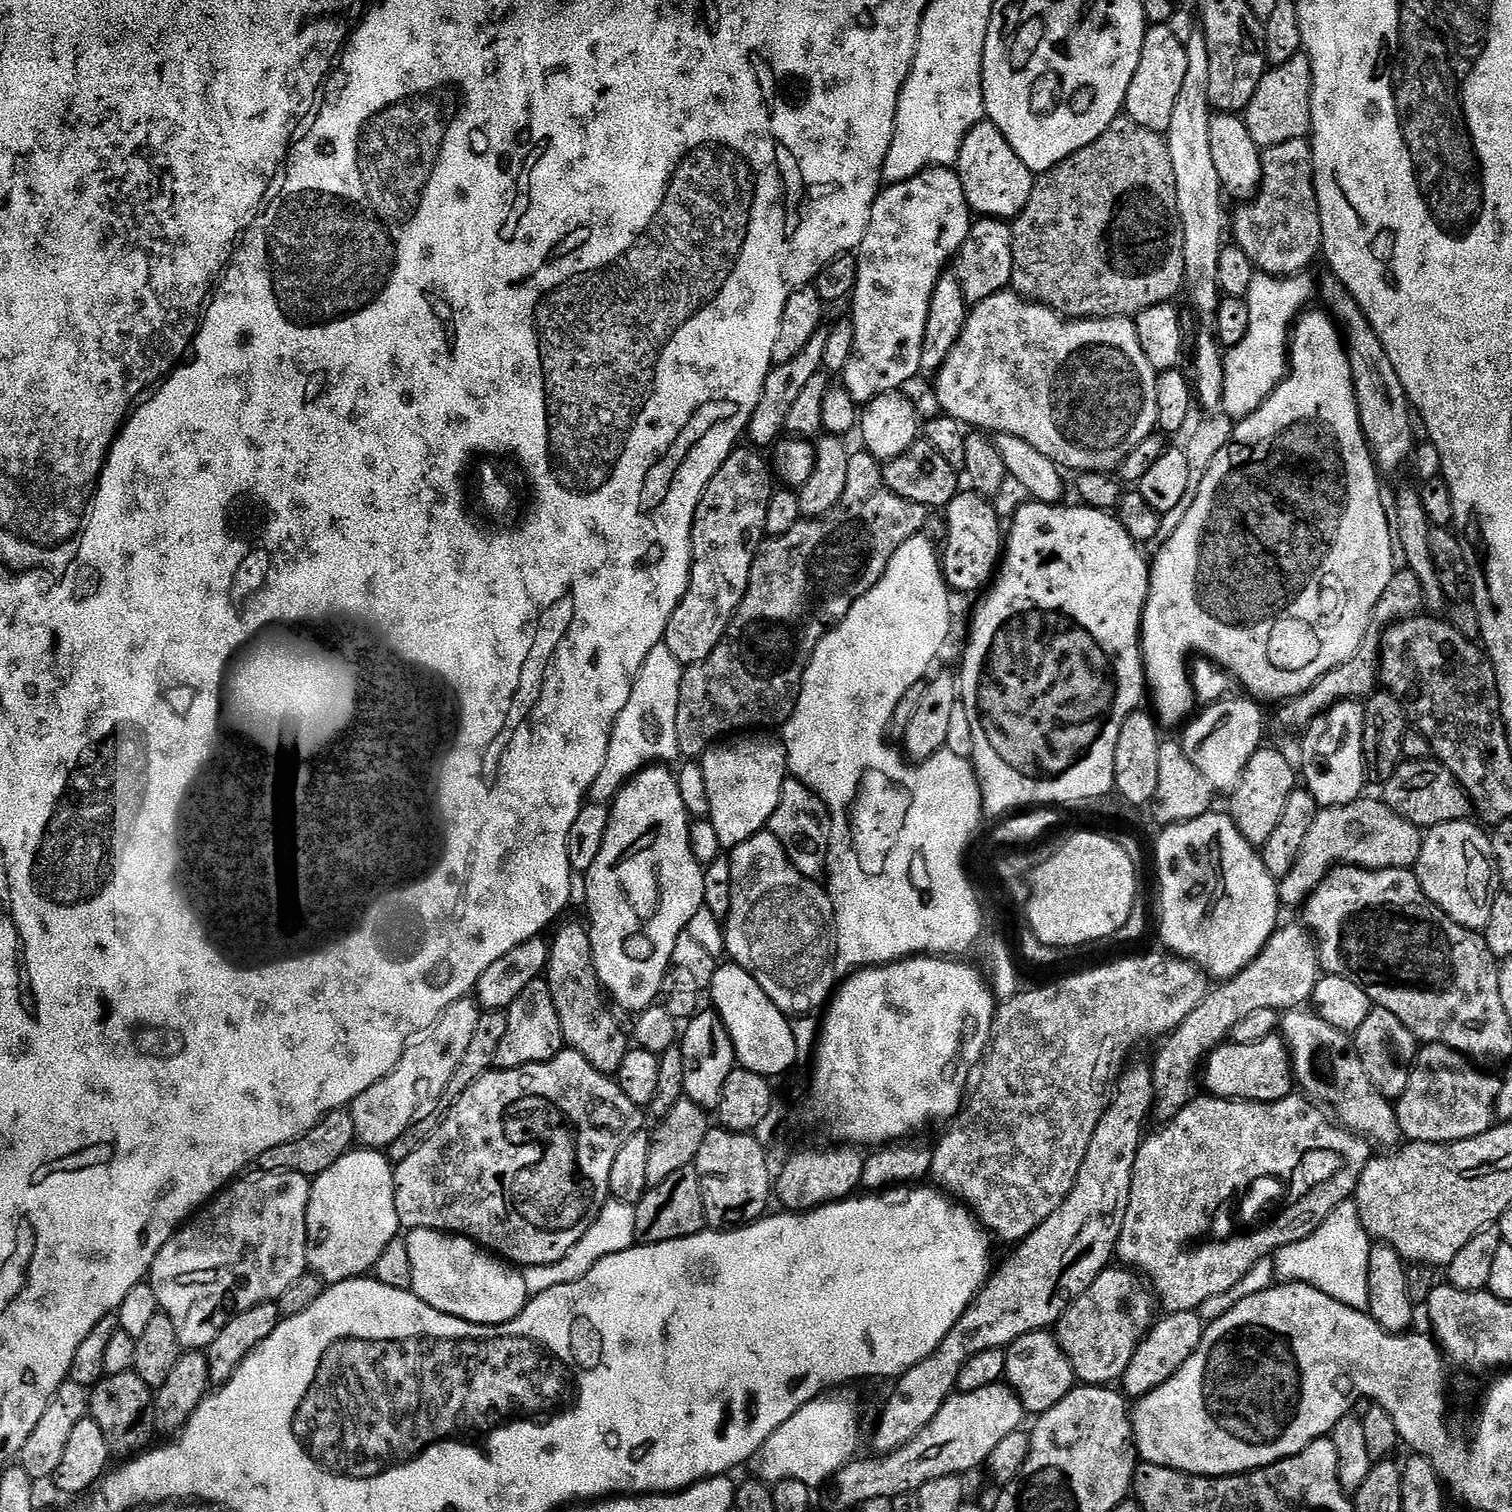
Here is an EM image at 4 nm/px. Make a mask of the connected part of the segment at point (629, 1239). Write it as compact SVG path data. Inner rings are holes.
M609 1199L608 1203L602 1206L602 1210L590 1226L590 1230L586 1230L586 1234L582 1234L582 1238L578 1238L578 1242L574 1242L574 1246L566 1254L566 1258L553 1264L523 1269L529 1297L542 1294L546 1290L554 1290L554 1286L566 1286L576 1280L581 1280L587 1272L594 1270L594 1266L598 1266L598 1262L602 1262L602 1258L610 1258L610 1254L622 1254L633 1248L637 1243L634 1230L635 1217L636 1210L633 1205L621 1200Z

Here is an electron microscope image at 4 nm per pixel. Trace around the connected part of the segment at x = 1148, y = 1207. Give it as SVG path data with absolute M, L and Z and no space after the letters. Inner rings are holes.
M1289 1094L1270 1104L1257 1104L1251 1100L1219 1100L1216 1096L1197 1095L1174 1119L1160 1126L1149 1140L1147 1137L1141 1143L1134 1162L1130 1206L1126 1206L1126 1218L1122 1222L1122 1230L1116 1243L1119 1263L1146 1277L1159 1307L1161 1304L1165 1313L1197 1311L1208 1298L1217 1298L1232 1290L1256 1263L1271 1257L1280 1248L1305 1240L1343 1200L1349 1199L1355 1193L1362 1170L1370 1159L1368 1148L1370 1149L1369 1143L1364 1137L1348 1131L1347 1128L1341 1128L1319 1107L1310 1106L1309 1101L1300 1094Z

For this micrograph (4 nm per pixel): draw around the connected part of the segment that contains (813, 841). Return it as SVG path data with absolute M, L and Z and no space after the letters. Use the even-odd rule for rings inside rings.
M789 778L782 786L778 810L770 818L767 831L774 833L786 850L790 862L806 878L819 881L828 870L828 829L826 809L802 781Z

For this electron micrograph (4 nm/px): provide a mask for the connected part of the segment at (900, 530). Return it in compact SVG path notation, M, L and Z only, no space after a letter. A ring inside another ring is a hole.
M866 450L859 451L853 451L850 455L850 474L846 478L846 490L842 494L842 498L838 498L838 506L834 506L834 510L830 510L825 516L802 518L794 526L794 530L786 530L786 534L768 536L765 539L756 551L754 566L750 570L748 589L730 622L730 626L726 630L726 634L722 638L722 642L718 642L718 646L712 651L710 658L685 667L680 701L678 702L678 722L676 723L681 757L703 757L714 742L727 737L729 734L739 733L741 730L776 730L783 726L791 718L792 712L796 708L796 703L800 697L800 687L804 681L804 672L808 669L808 663L818 646L818 642L823 640L827 632L833 631L841 622L847 621L848 611L856 606L857 600L864 599L865 594L880 582L888 563L896 559L898 546L902 546L902 542L921 535L925 531L924 523L927 522L928 516L930 516L929 509L924 508L918 502L910 502L906 498L894 494L894 490L890 490L890 486L886 486L884 473L878 467L875 458Z

